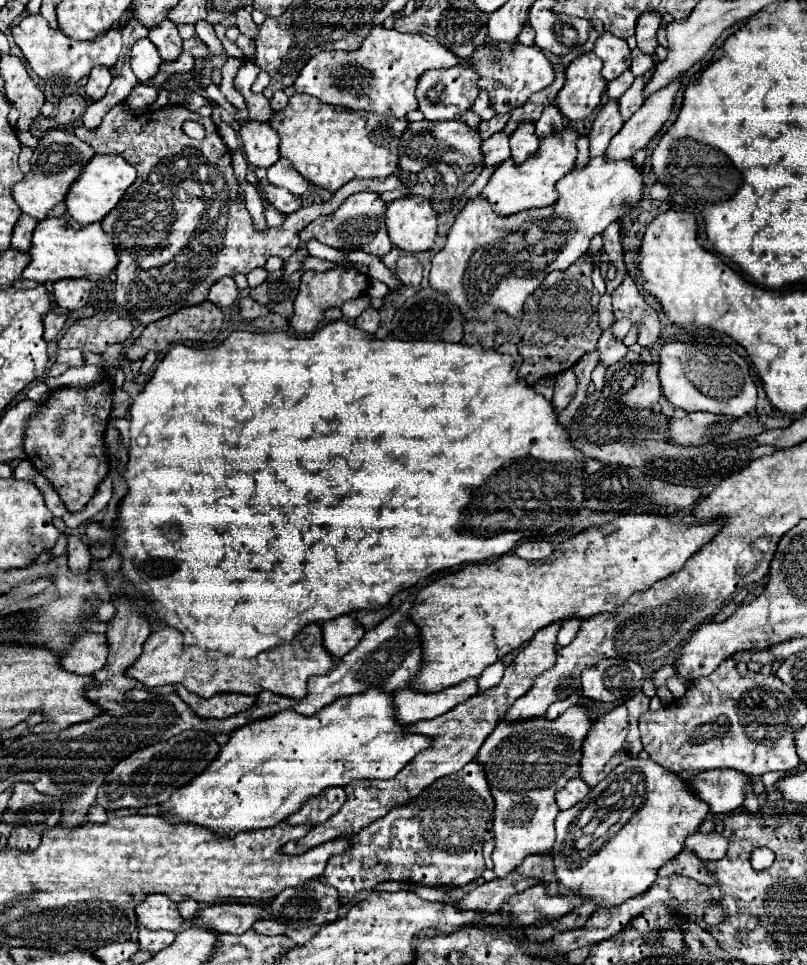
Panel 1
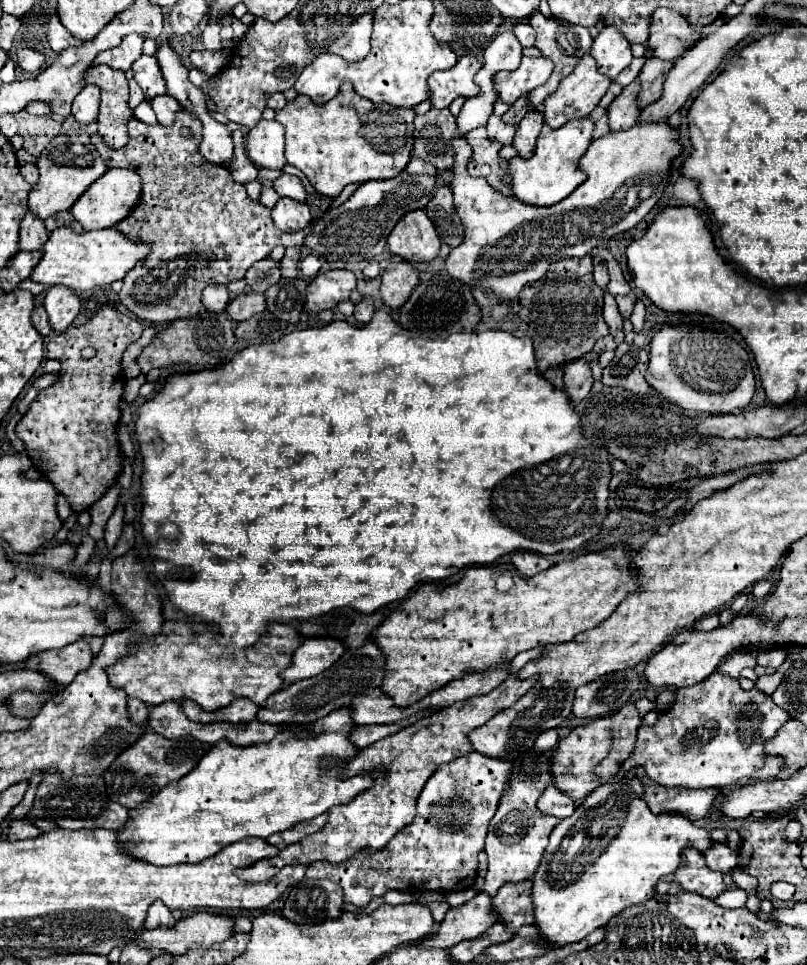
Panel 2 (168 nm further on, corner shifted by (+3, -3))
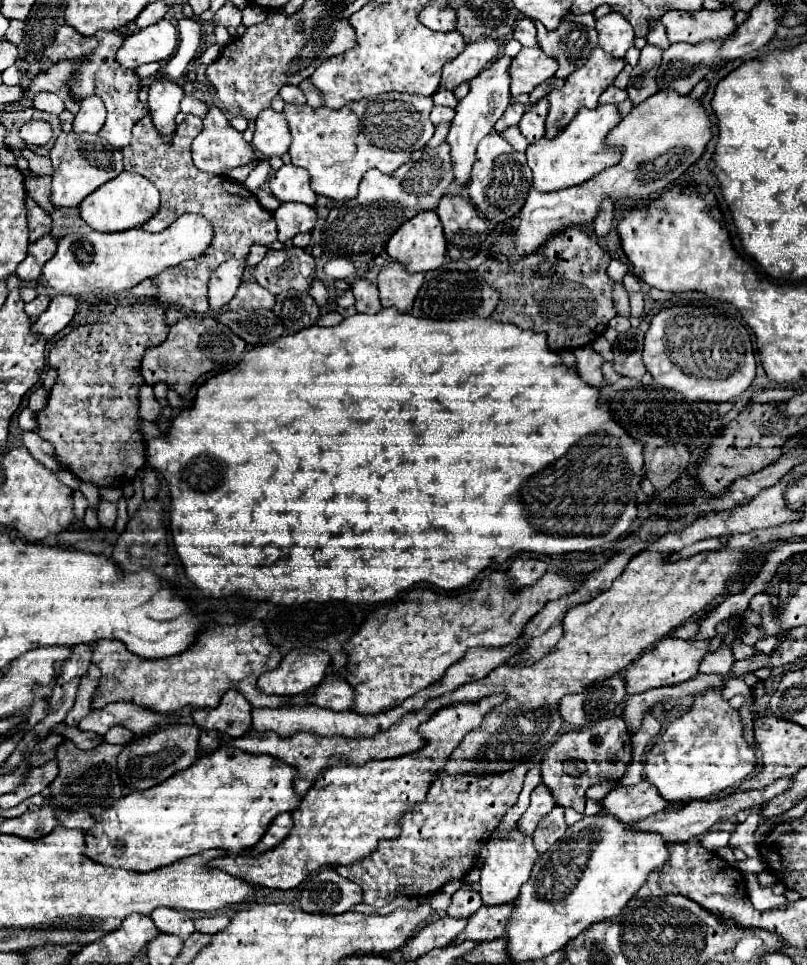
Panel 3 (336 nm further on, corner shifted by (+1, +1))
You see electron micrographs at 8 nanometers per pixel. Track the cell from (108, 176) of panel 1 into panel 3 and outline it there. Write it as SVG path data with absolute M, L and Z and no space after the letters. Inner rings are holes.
M123 171L115 179L107 181L103 187L93 191L81 203L79 209L81 209L81 219L93 231L103 231L103 233L127 231L127 229L133 229L133 227L141 227L145 221L155 217L155 213L159 211L159 191L145 177L141 177L137 173Z

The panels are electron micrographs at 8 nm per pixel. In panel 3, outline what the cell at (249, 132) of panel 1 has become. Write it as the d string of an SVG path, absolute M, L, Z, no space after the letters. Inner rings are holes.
M263 109L255 121L255 135L253 135L253 147L263 157L273 155L285 155L291 145L291 133L287 119L283 113L277 113L275 109Z

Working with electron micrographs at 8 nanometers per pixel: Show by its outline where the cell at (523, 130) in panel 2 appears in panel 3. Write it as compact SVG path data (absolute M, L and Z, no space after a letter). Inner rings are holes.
M543 97L537 103L533 103L525 111L523 119L519 121L519 129L521 129L521 133L525 135L525 139L529 143L537 143L545 135L545 117L547 117L547 111L549 111L549 101L547 101L547 97Z

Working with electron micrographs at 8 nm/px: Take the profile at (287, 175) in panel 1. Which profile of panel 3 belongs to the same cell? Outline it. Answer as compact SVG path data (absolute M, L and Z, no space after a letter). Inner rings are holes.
M291 163L283 165L279 171L273 173L269 181L269 189L281 203L293 201L313 207L317 201L317 193L309 185L309 173Z

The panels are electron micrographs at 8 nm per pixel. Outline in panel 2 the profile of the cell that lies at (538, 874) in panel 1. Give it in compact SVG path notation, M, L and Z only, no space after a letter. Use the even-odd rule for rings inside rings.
M521 881L517 885L503 885L493 897L493 909L499 915L499 921L505 921L511 931L517 931L523 925L533 925L533 899L529 889L533 881Z

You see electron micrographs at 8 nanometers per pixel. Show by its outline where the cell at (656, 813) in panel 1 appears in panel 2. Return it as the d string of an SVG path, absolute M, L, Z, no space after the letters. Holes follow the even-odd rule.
M633 777L633 779L619 779L615 783L605 783L605 785L599 785L597 789L593 789L593 793L589 793L589 797L585 797L585 801L575 809L575 813L571 817L565 817L561 819L555 829L551 831L549 835L549 845L545 849L545 855L539 863L539 869L537 873L533 875L533 905L535 905L535 925L539 927L539 935L543 939L547 939L549 943L553 945L567 945L567 943L575 943L575 941L581 941L583 937L587 937L591 931L595 931L597 927L603 927L607 925L607 921L611 917L615 917L617 913L621 913L623 909L631 907L631 905L639 905L639 903L645 903L649 899L653 899L657 895L655 891L655 885L657 881L667 875L667 873L673 873L679 865L679 859L681 859L681 851L683 849L699 849L699 851L705 851L709 845L711 845L711 837L709 837L709 831L707 829L701 829L701 827L695 827L695 823L689 821L689 817L685 817L683 813L659 813L655 815L647 805L645 805L645 799L641 797L643 791L643 783Z

